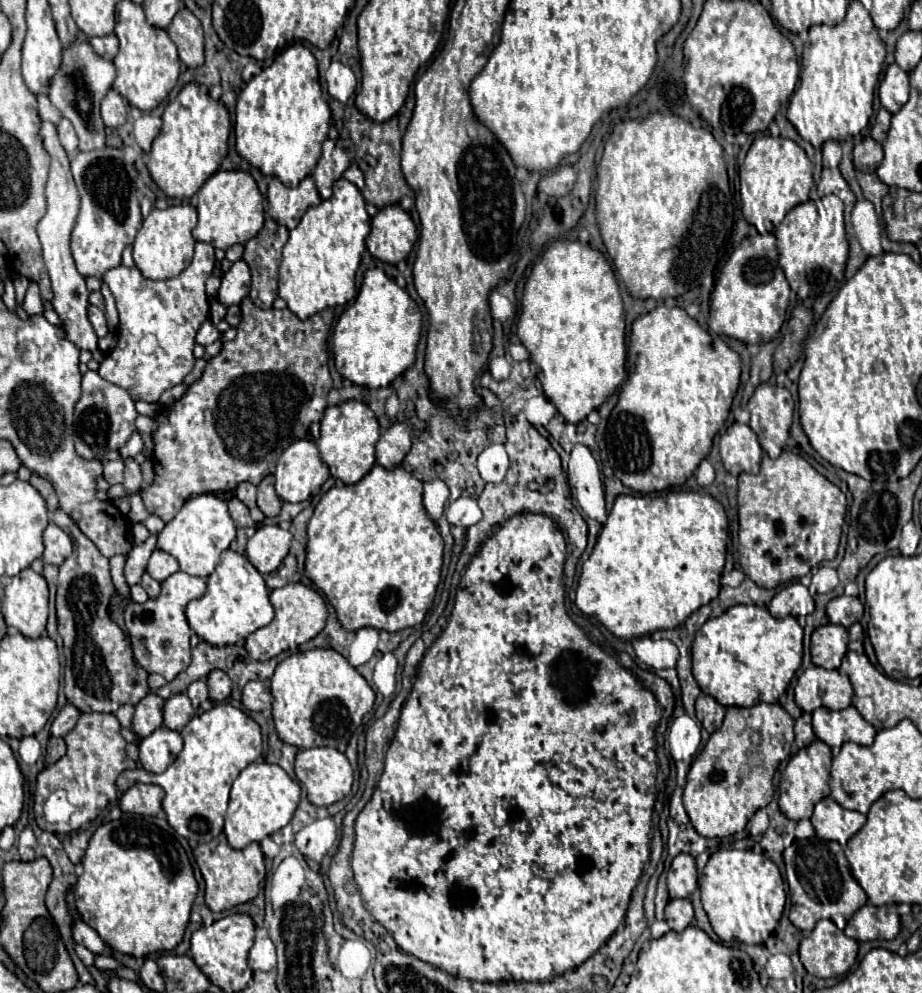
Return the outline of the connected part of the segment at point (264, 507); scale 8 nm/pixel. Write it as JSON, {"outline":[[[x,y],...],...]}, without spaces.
{"outline":[[[267,475],[257,487],[257,507],[265,513],[265,517],[277,517],[281,511],[281,499],[273,489],[273,475]]]}

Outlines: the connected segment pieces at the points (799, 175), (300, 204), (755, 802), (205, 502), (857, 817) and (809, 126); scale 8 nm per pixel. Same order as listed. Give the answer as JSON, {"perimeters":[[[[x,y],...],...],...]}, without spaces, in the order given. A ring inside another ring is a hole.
{"perimeters":[[[[759,137],[747,151],[743,167],[739,169],[739,179],[743,217],[761,235],[765,235],[773,233],[793,207],[809,201],[809,191],[813,185],[813,165],[795,141],[783,137]]],[[[305,177],[295,189],[285,187],[279,179],[269,181],[269,191],[267,191],[267,201],[269,209],[267,215],[277,221],[279,225],[285,225],[287,229],[297,227],[301,221],[301,215],[321,203],[321,197],[317,193],[317,187],[311,177]]],[[[757,703],[755,707],[729,707],[723,725],[709,737],[705,749],[693,761],[683,790],[683,807],[703,837],[727,837],[745,829],[749,817],[773,797],[773,773],[787,757],[785,741],[793,741],[793,719],[779,703]]],[[[205,493],[185,501],[183,509],[157,535],[157,549],[173,555],[179,561],[181,571],[185,571],[187,575],[207,579],[215,571],[219,555],[229,549],[231,541],[235,539],[235,531],[237,527],[229,517],[227,503],[213,493]]],[[[831,797],[817,803],[815,813],[811,817],[817,837],[827,841],[837,841],[841,843],[841,847],[845,847],[847,841],[861,831],[865,821],[867,821],[865,815],[861,815],[859,811],[843,809]]],[[[851,1],[845,19],[835,27],[809,29],[809,51],[803,61],[787,119],[797,133],[819,149],[827,141],[845,141],[869,127],[873,97],[885,61],[885,45],[861,3]]]]}

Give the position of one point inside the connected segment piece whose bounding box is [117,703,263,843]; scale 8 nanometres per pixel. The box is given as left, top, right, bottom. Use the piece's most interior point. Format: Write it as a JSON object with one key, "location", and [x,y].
{"location":[220,743]}

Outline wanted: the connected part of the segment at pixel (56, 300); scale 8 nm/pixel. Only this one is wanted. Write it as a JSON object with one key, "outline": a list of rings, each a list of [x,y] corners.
{"outline":[[[43,121],[41,139],[43,139],[43,145],[45,145],[49,157],[51,157],[51,169],[49,169],[49,181],[45,187],[47,213],[43,215],[43,219],[37,225],[37,235],[39,235],[41,245],[43,245],[43,259],[45,259],[45,267],[49,271],[49,279],[51,279],[51,289],[53,289],[51,305],[61,319],[61,329],[63,329],[65,337],[71,343],[75,343],[81,351],[93,353],[93,351],[97,351],[97,335],[87,319],[89,289],[85,287],[85,279],[77,271],[77,267],[73,263],[73,255],[71,255],[71,231],[75,227],[81,201],[79,201],[79,193],[77,193],[73,175],[69,169],[69,157],[57,139],[55,125]]]}

